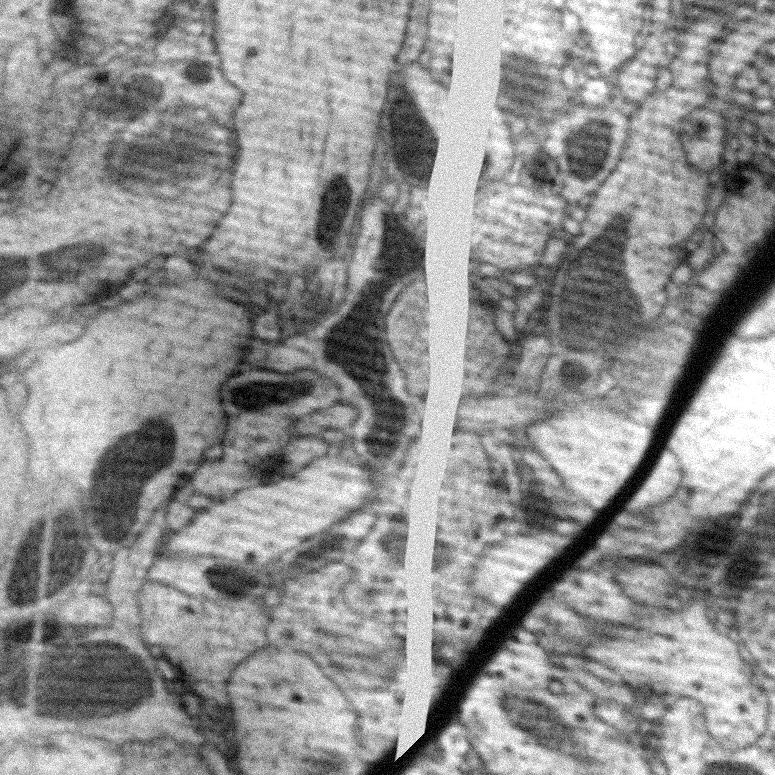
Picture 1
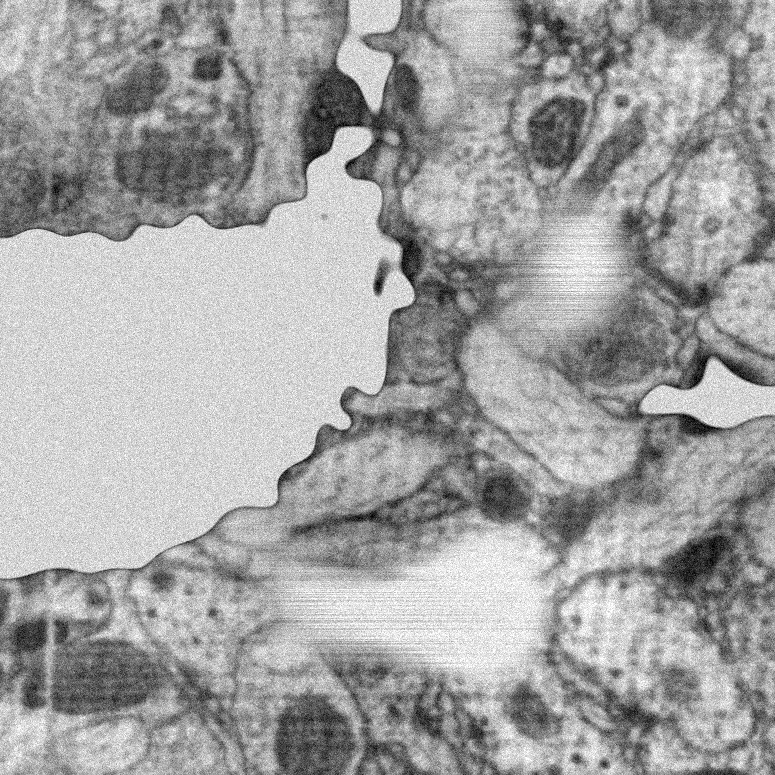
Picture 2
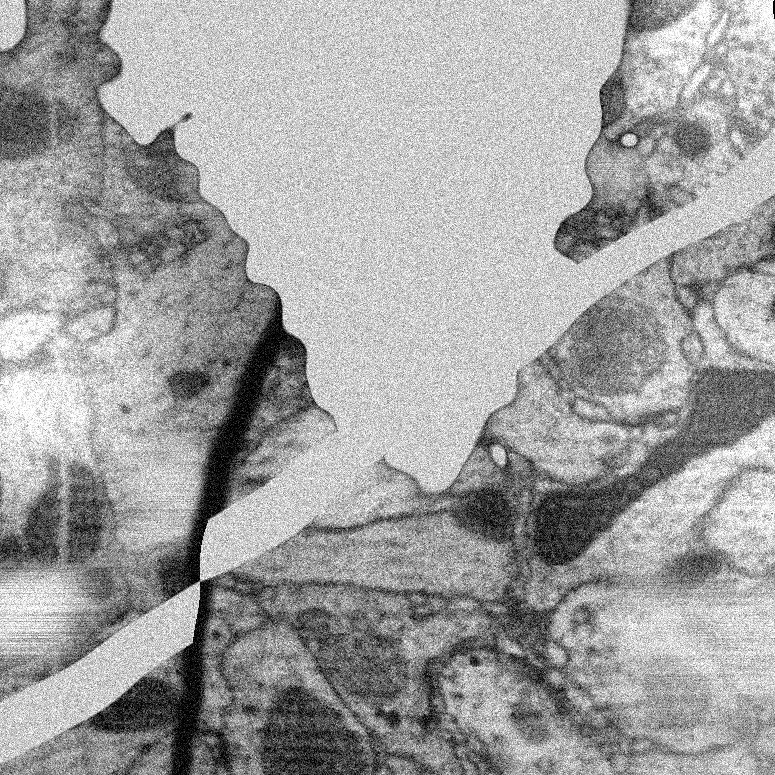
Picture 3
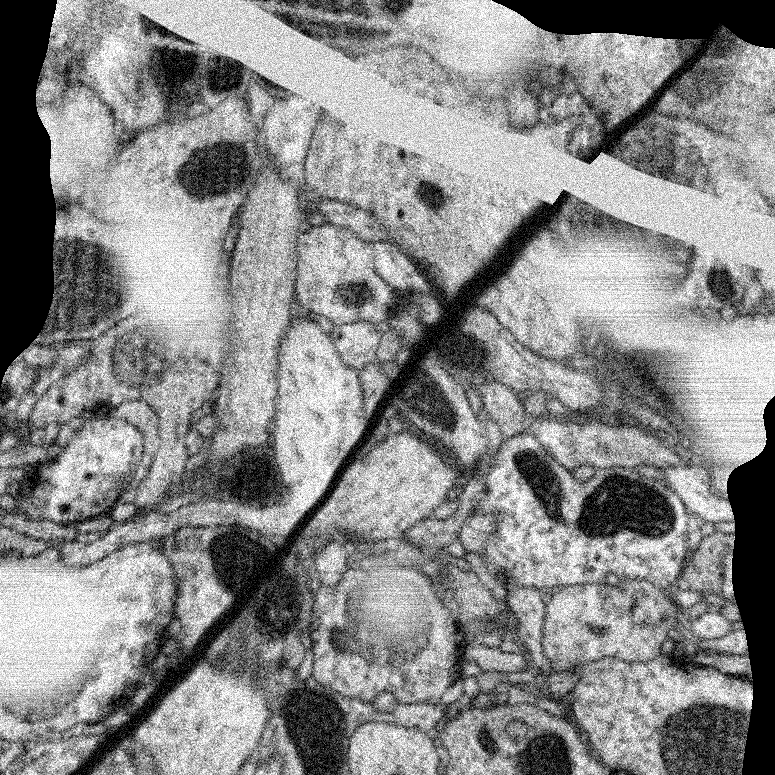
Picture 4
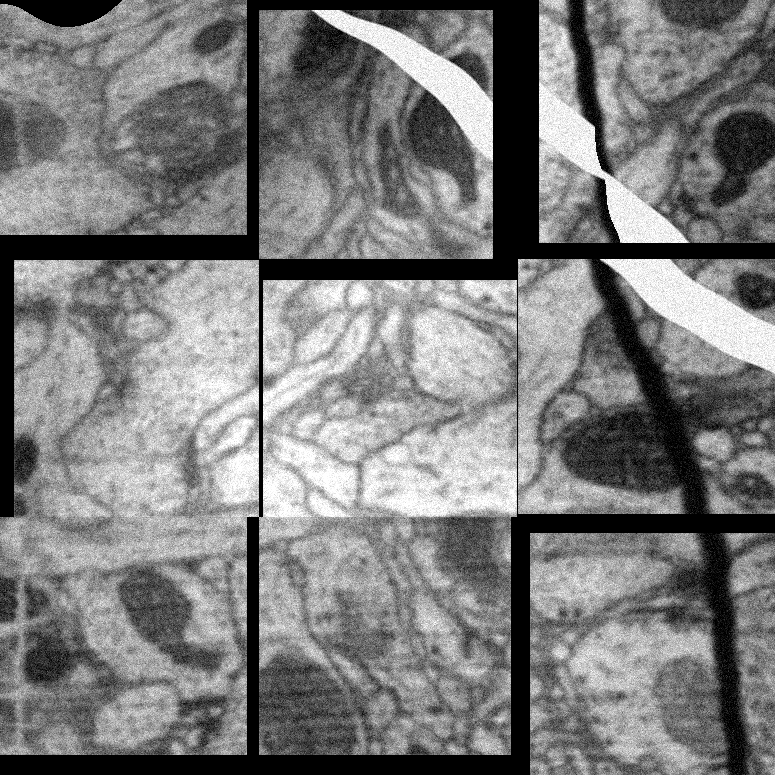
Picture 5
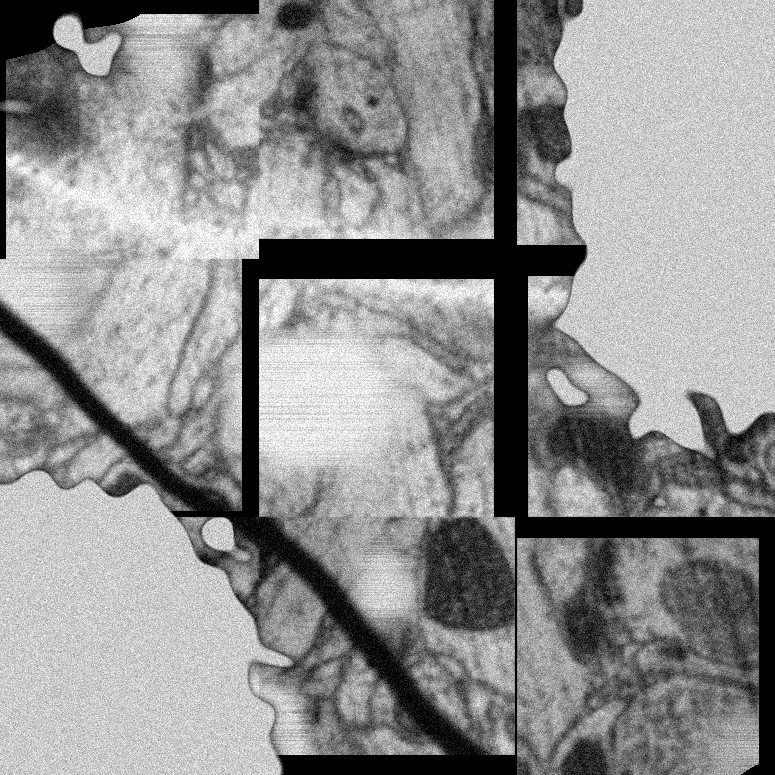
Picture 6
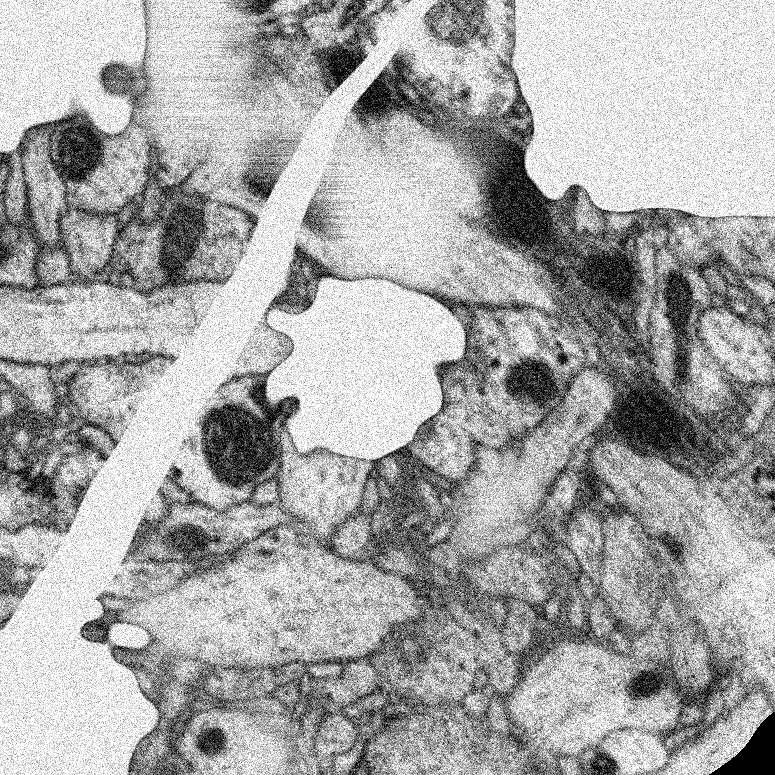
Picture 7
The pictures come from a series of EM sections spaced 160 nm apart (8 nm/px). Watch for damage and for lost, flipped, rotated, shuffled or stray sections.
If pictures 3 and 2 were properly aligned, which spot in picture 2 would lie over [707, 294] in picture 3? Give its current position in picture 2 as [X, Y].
[706, 286]

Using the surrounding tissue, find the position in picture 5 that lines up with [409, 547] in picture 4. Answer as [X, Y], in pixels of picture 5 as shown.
[540, 335]

